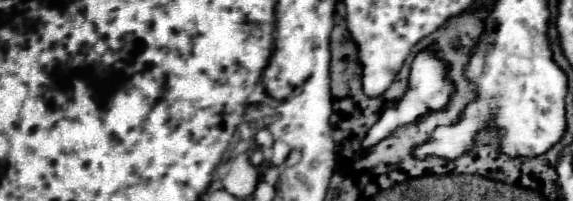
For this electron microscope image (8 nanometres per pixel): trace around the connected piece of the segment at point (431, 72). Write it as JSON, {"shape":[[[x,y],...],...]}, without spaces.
{"shape":[[[432,44],[424,50],[420,50],[412,62],[410,68],[410,76],[408,76],[408,88],[404,92],[404,96],[400,100],[396,100],[390,108],[386,108],[382,112],[382,116],[376,120],[376,124],[366,132],[364,140],[362,140],[362,156],[368,154],[370,148],[374,148],[376,144],[380,144],[382,140],[386,140],[388,136],[392,136],[392,132],[396,132],[402,126],[414,124],[418,120],[422,120],[428,112],[442,112],[448,110],[452,96],[456,92],[454,82],[448,78],[450,72],[450,64],[438,56],[438,46]]]}

